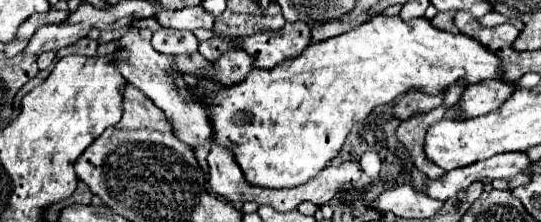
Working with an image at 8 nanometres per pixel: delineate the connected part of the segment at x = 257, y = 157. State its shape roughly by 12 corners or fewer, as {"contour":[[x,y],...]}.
{"contour":[[374,16],[202,92],[244,180],[296,188],[408,90],[504,78],[478,40]]}

